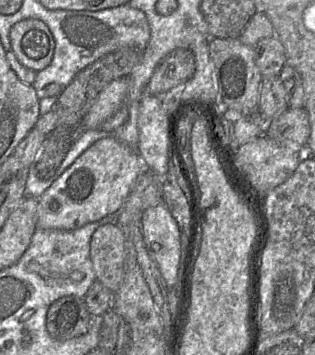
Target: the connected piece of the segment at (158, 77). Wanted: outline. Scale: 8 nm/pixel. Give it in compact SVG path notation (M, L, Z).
M177 48L157 65L147 85L148 94L164 95L173 87L188 81L195 72L195 58L190 49Z

